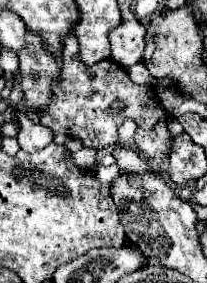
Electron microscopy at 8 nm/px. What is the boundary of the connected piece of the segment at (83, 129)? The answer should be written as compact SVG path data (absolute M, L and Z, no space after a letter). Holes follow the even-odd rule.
M66 35L62 47L62 69L54 85L54 95L50 103L40 109L40 123L52 129L52 133L80 139L86 147L104 149L118 143L118 127L126 117L132 117L138 123L134 139L140 155L150 159L150 163L154 163L156 167L162 167L170 155L172 135L166 127L168 115L156 101L152 89L146 85L134 85L128 79L128 73L112 59L104 59L98 65L82 65L82 61L78 59L76 37ZM114 101L122 101L124 109L114 113Z

